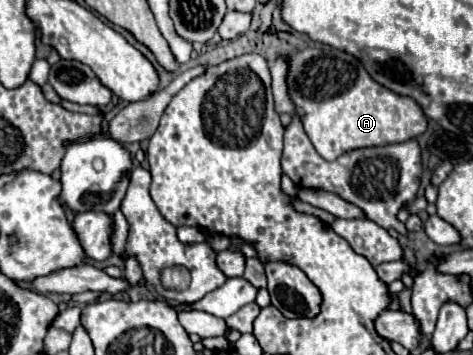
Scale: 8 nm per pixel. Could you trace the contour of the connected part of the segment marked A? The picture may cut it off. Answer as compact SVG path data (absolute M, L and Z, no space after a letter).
M312 47L312 49L304 49L292 55L290 73L288 73L288 89L296 105L296 113L302 119L302 125L304 125L304 115L306 115L306 135L310 137L312 145L326 161L334 161L342 153L360 149L360 147L390 145L390 143L416 139L428 129L428 119L424 117L422 107L412 97L402 97L378 85L356 57L344 51L332 49L332 47Z

